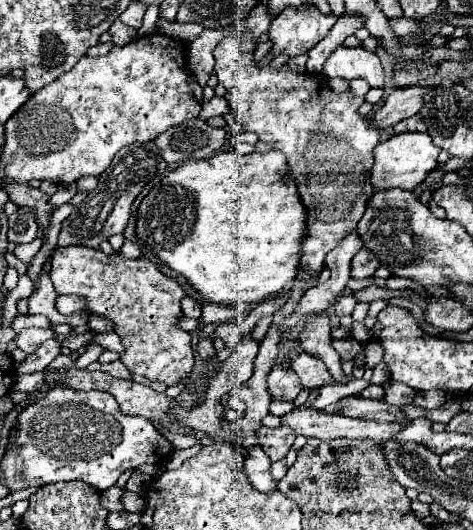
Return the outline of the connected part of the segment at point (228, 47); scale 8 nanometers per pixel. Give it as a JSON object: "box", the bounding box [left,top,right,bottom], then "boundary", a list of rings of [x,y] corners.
{"box":[214,35,390,285],"boundary":[[[248,35],[226,37],[214,49],[214,59],[216,59],[214,73],[218,81],[228,89],[226,99],[238,123],[246,131],[256,133],[260,141],[272,143],[272,147],[282,151],[288,159],[290,177],[296,181],[298,195],[302,199],[302,205],[306,207],[306,235],[302,241],[302,257],[298,265],[300,273],[296,275],[294,281],[316,285],[324,265],[324,257],[356,229],[360,217],[364,215],[368,193],[372,193],[368,177],[368,173],[372,171],[372,151],[380,141],[388,139],[390,135],[384,129],[374,129],[370,121],[364,121],[364,117],[358,115],[358,107],[364,103],[364,97],[356,97],[352,93],[334,93],[324,75],[294,73],[286,65],[282,65],[280,69],[272,69],[268,65],[258,67],[258,63],[252,57],[256,43],[258,41]]]}

